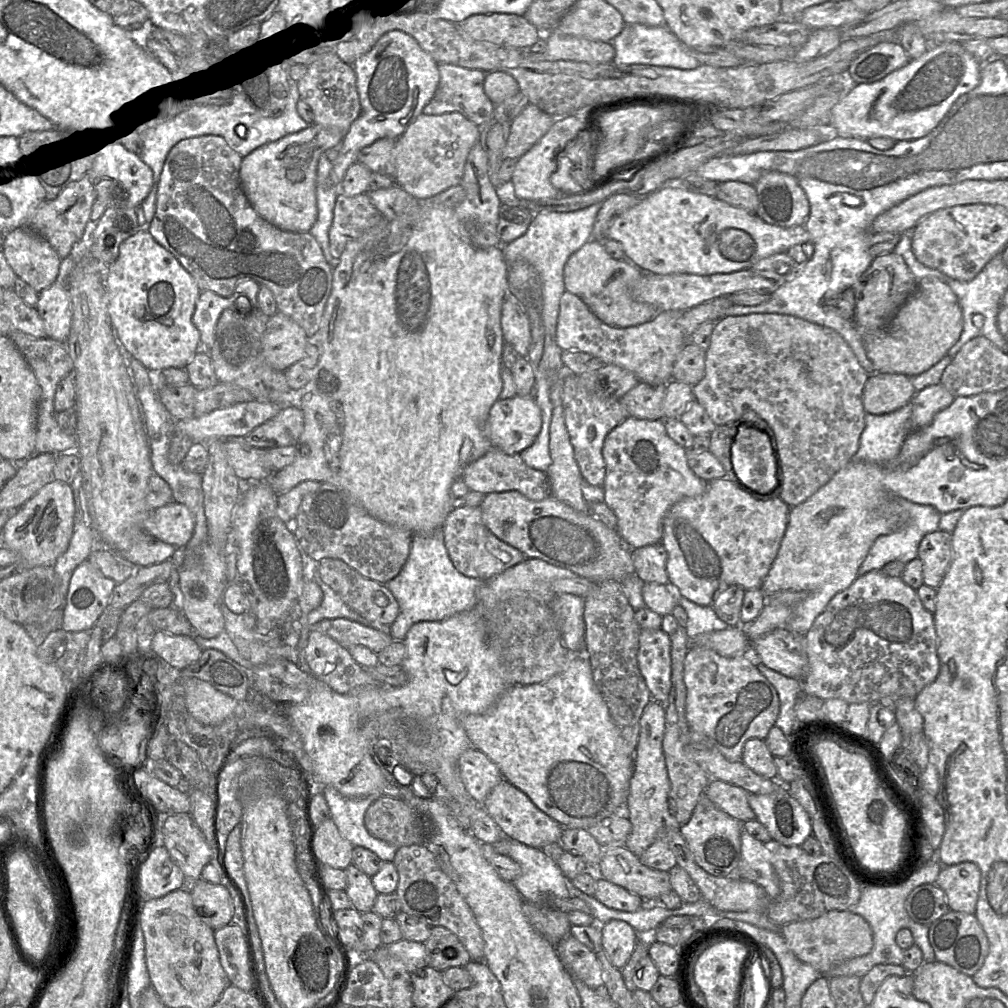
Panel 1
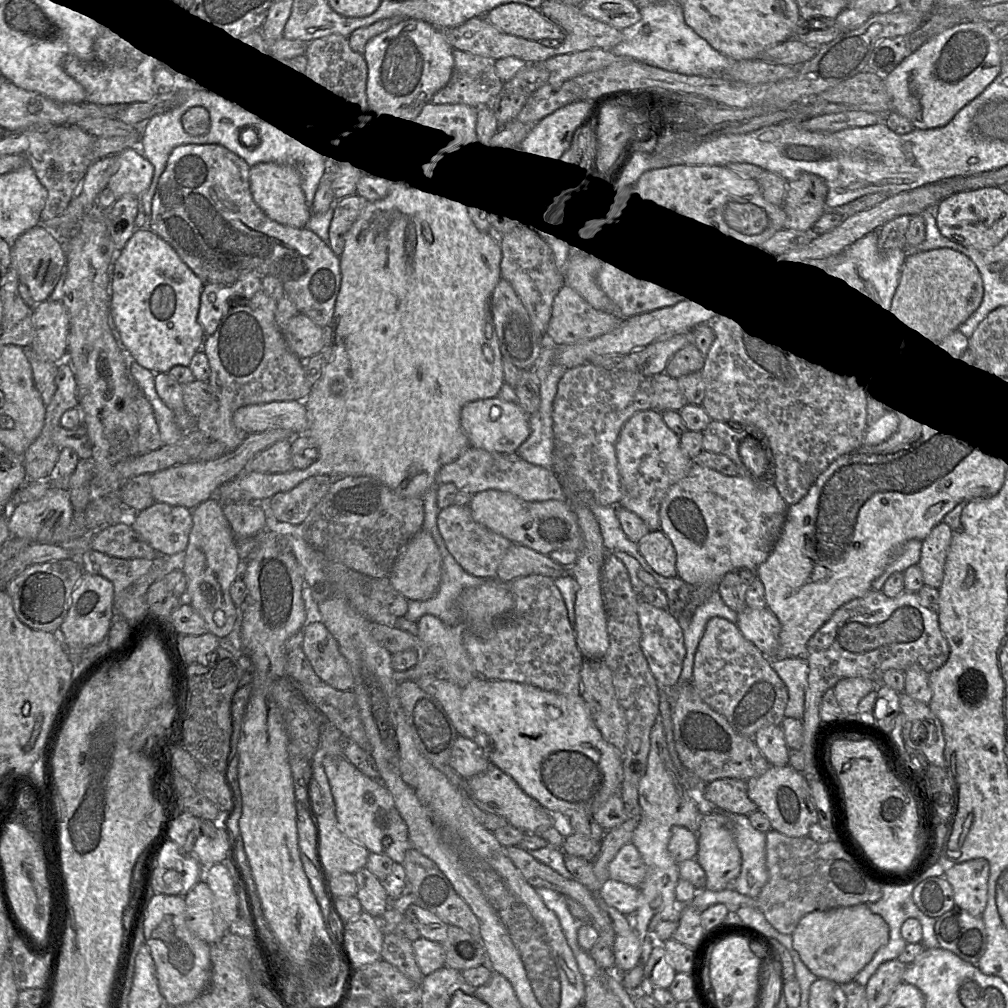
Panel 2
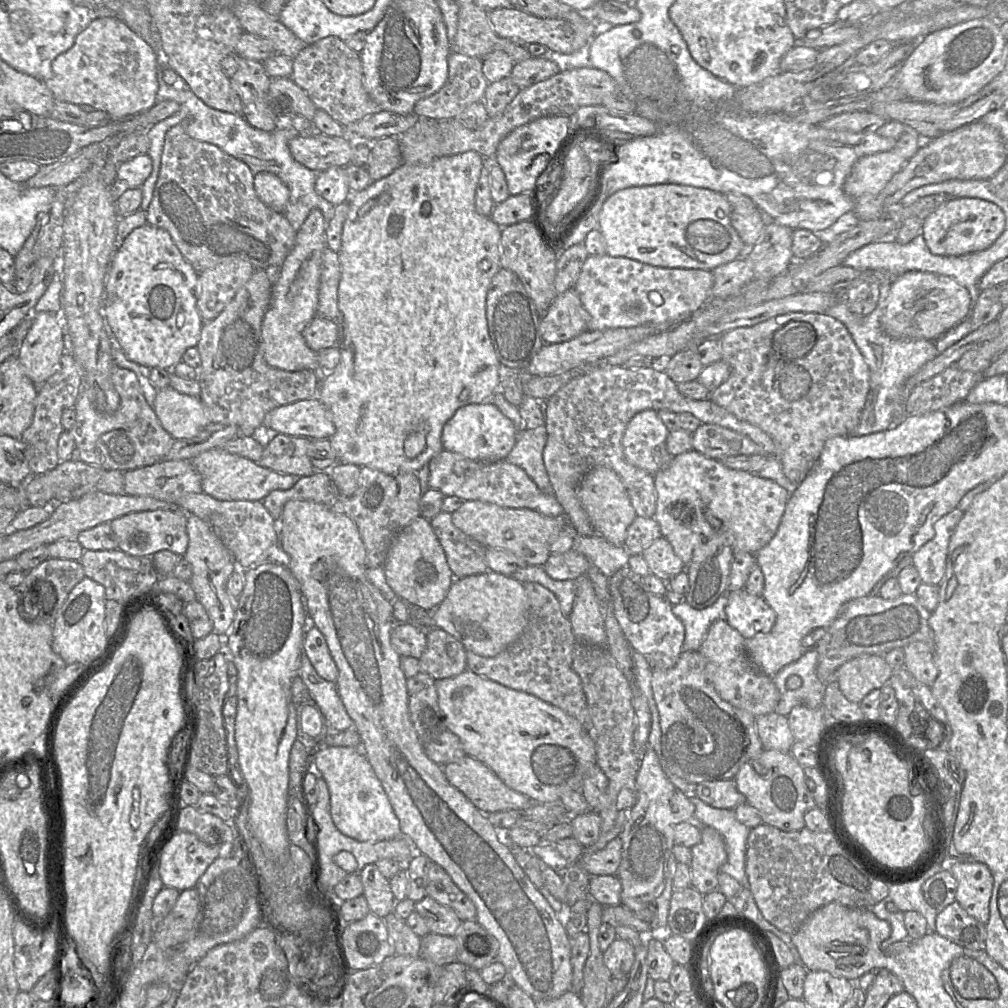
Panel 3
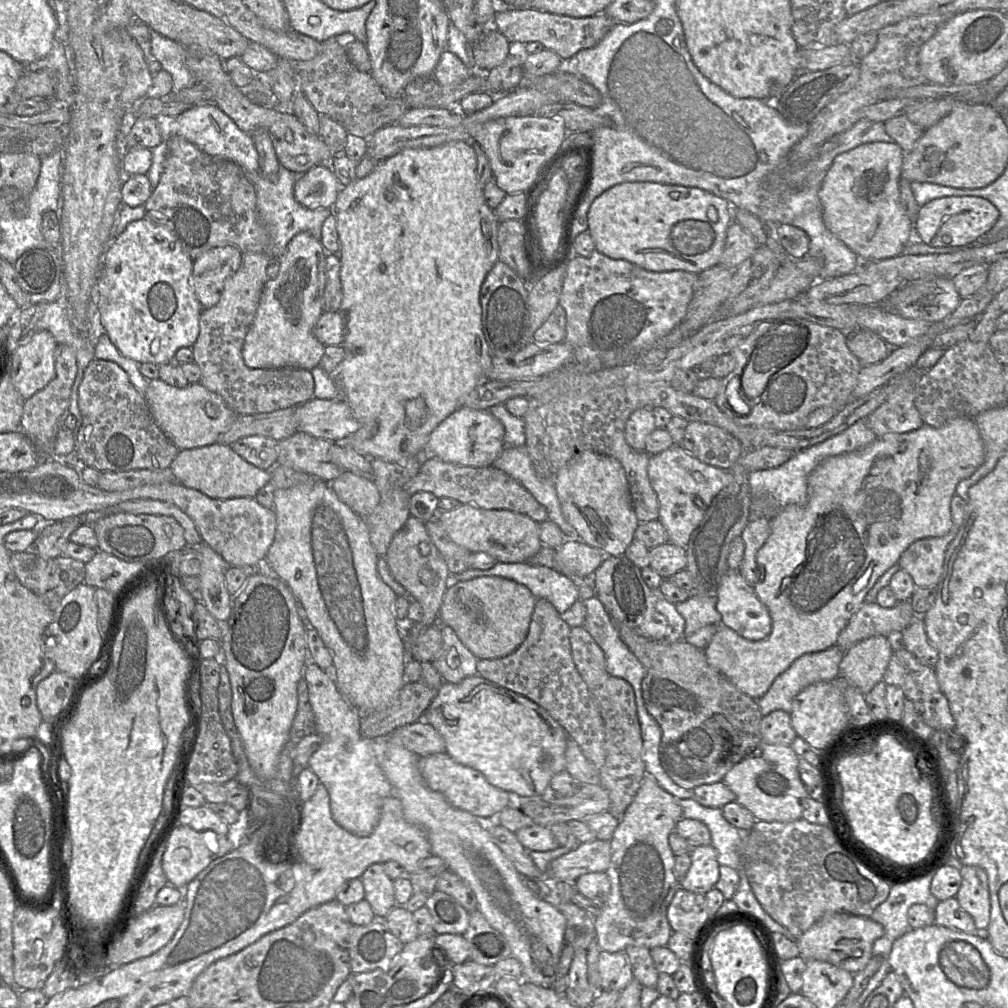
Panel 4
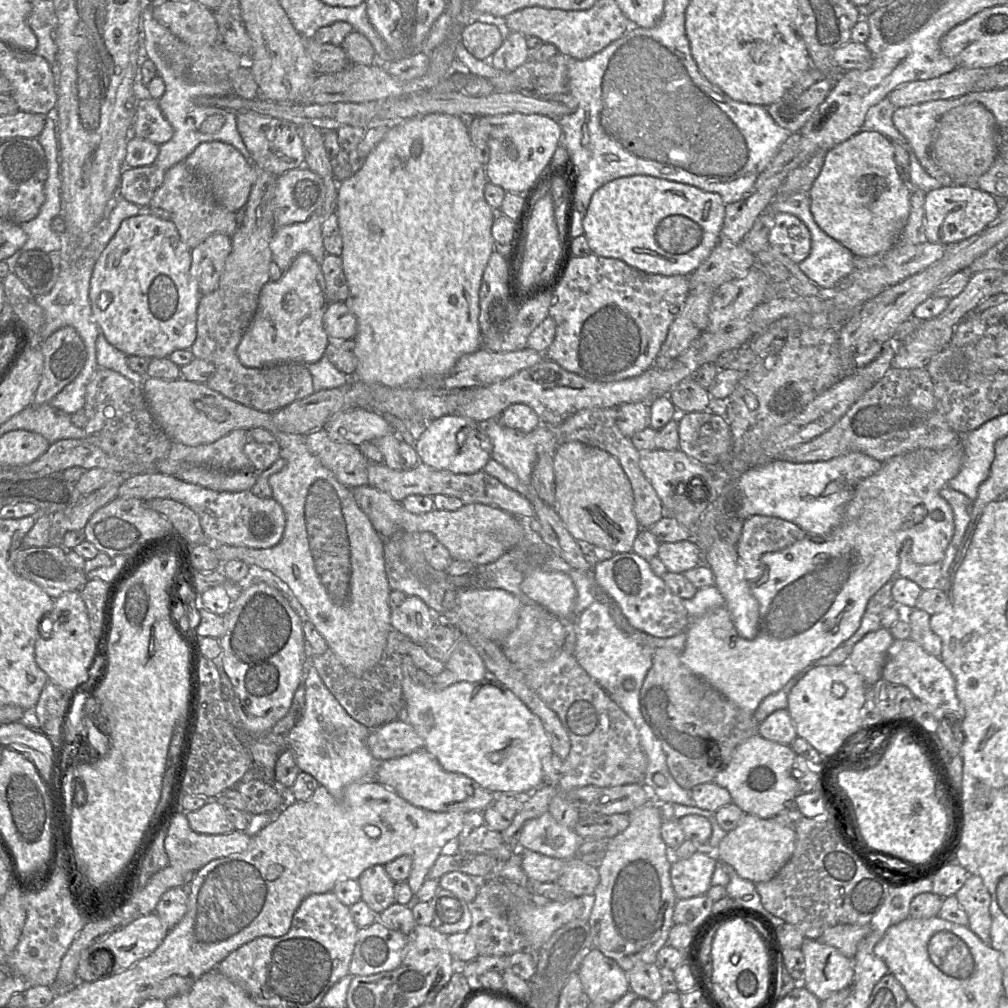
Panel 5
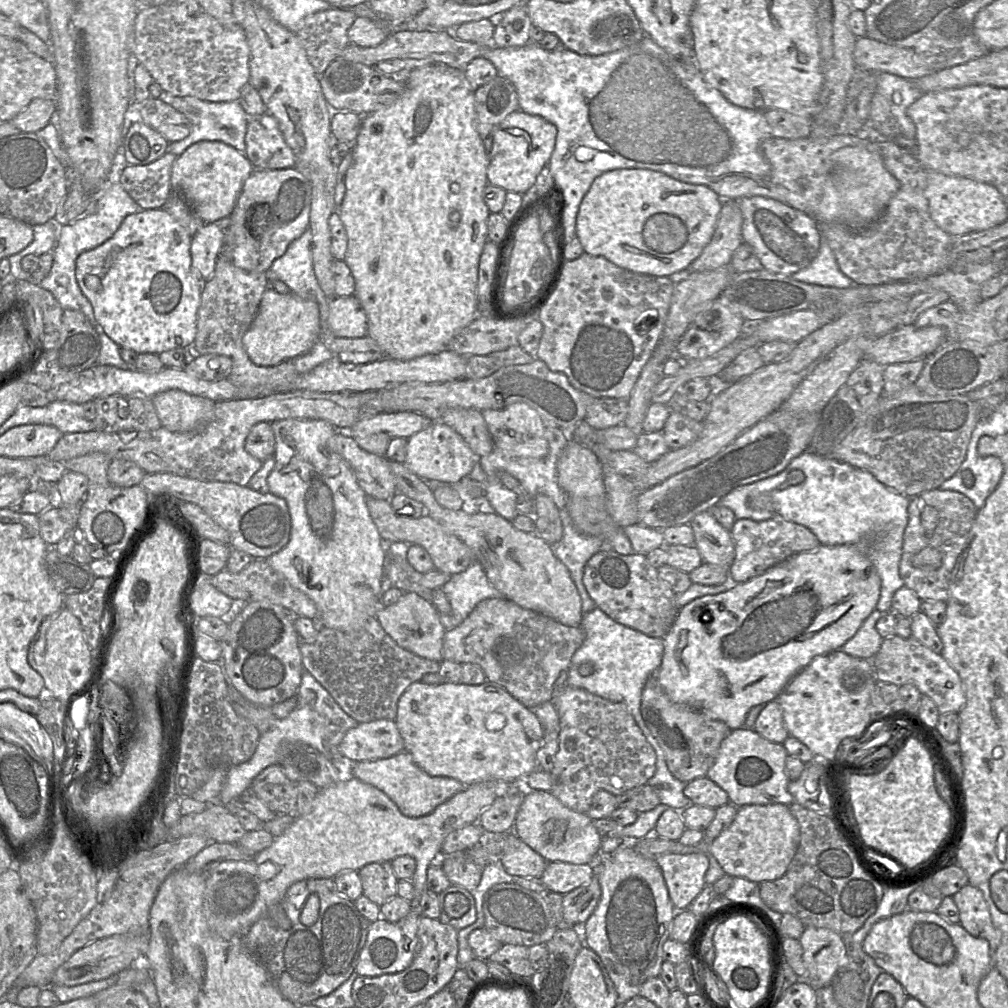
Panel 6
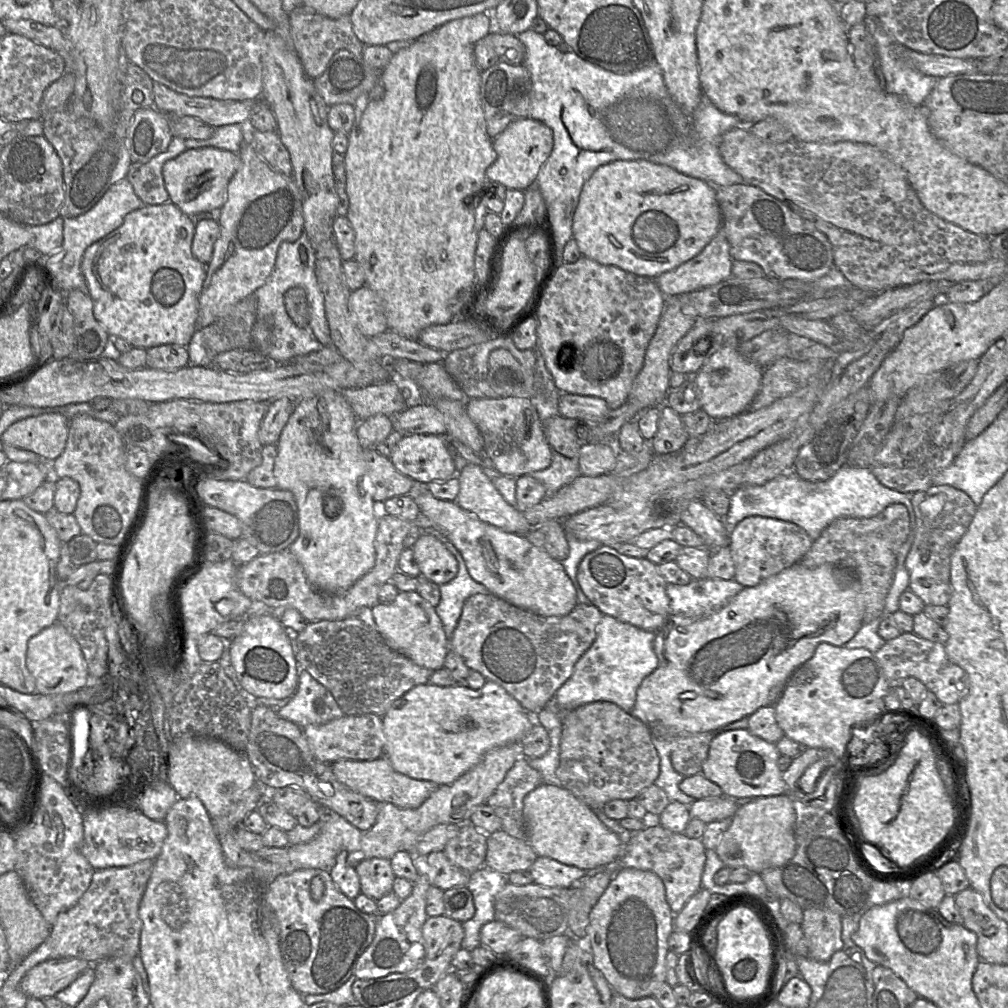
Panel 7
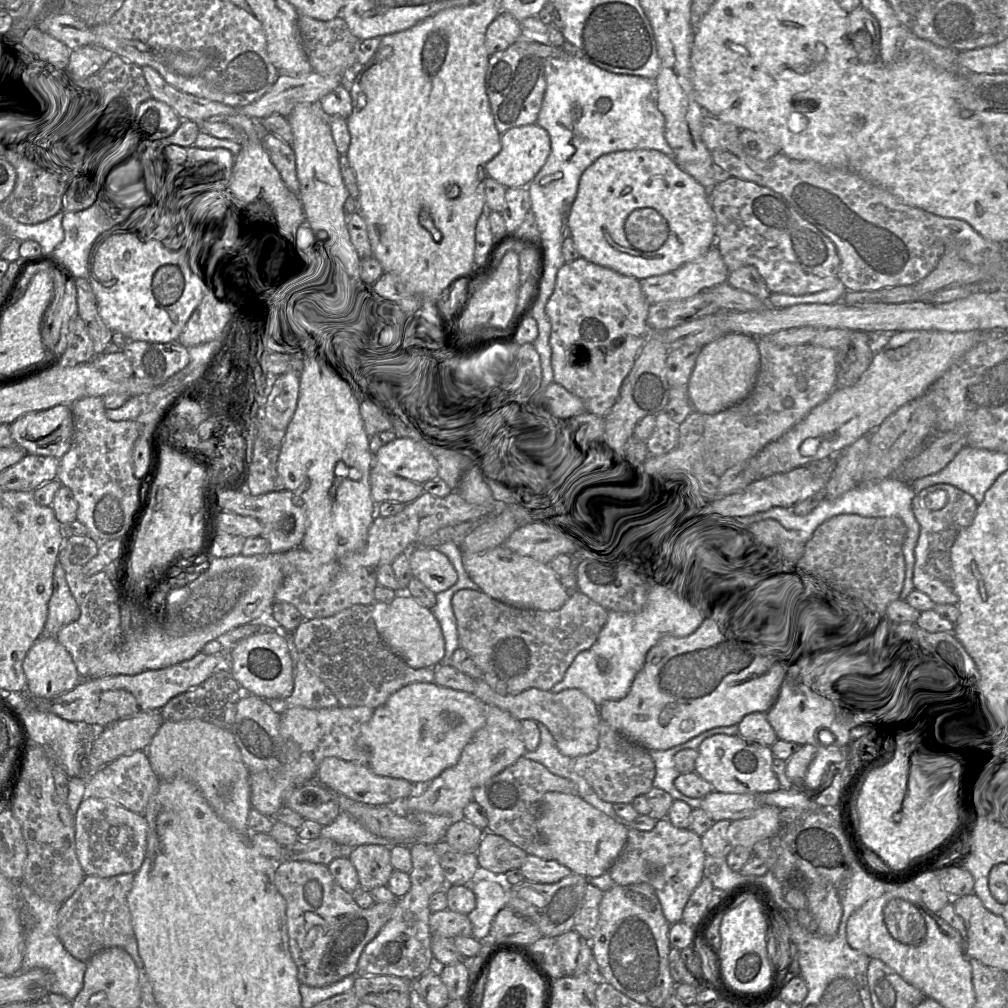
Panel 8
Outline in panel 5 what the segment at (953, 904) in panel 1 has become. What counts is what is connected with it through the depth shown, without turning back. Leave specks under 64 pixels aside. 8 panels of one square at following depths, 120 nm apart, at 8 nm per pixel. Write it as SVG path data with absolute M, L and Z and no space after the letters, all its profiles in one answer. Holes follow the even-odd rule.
M969 875L955 896L968 916L969 929L984 943L990 944L991 895L982 879L977 875Z

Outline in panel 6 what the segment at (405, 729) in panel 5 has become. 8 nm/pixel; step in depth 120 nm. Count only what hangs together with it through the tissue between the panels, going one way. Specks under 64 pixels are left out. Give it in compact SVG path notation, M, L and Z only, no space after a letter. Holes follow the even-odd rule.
M378 719L348 730L339 750L348 762L387 758L404 750L404 740L394 720Z

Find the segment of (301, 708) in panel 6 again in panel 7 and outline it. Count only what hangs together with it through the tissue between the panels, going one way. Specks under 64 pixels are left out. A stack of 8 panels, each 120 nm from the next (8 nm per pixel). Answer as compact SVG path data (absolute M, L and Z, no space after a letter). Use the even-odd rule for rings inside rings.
M299 664L297 690L277 714L301 728L325 724L345 715L329 690Z

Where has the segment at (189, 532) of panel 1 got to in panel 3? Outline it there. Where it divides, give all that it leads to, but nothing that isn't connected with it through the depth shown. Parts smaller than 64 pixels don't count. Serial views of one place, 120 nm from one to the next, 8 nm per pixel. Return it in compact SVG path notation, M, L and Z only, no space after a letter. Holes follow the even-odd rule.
M157 509L152 511L132 512L110 522L116 535L117 549L132 556L152 556L158 551L169 550L184 555L188 546L187 534L188 515L177 510Z

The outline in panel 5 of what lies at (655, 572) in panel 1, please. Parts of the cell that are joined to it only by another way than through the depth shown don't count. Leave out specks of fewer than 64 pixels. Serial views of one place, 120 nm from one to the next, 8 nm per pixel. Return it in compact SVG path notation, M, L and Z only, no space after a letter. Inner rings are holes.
M692 540L675 543L660 543L657 557L667 571L684 573L701 564L701 553Z

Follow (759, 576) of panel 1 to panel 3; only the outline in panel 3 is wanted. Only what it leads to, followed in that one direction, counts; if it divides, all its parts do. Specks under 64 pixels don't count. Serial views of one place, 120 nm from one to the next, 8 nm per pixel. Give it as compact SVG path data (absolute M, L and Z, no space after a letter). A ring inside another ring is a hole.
M695 450L673 456L670 463L653 478L656 494L653 518L660 527L661 535L669 541L685 567L690 563L695 548L713 537L723 526L729 528L729 545L733 553L744 551L755 555L777 532L791 493L774 481L728 468L719 460L709 459Z

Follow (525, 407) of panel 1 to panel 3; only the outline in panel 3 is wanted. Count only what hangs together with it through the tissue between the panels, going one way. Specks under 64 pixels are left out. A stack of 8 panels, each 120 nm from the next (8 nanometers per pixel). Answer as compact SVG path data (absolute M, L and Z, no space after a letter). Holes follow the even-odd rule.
M490 401L459 408L443 426L441 441L444 450L475 461L494 462L506 459L515 445L517 433L513 422Z

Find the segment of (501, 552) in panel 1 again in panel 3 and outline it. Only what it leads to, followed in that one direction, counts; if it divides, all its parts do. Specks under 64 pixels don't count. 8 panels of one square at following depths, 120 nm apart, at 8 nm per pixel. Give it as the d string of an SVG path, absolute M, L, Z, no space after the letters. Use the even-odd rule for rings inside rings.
M441 511L430 519L430 524L456 577L490 571L486 563L488 548L458 529L452 522L451 513Z

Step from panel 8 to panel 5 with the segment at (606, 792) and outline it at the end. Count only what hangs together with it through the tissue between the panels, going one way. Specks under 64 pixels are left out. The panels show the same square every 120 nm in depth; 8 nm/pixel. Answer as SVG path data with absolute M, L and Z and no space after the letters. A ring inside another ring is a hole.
M561 651L551 660L524 672L524 680L557 714L571 742L570 752L562 762L562 776L556 785L559 793L549 805L549 812L557 822L574 829L580 820L578 808L565 796L575 788L643 783L648 759L633 720L587 674L575 656Z

